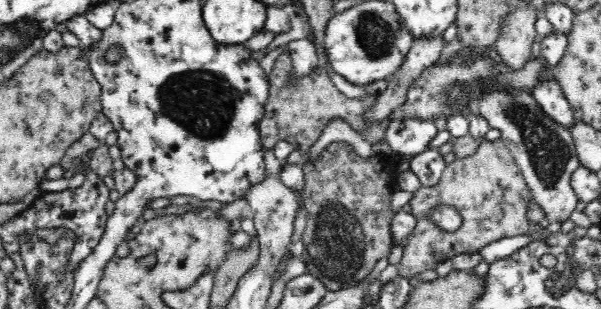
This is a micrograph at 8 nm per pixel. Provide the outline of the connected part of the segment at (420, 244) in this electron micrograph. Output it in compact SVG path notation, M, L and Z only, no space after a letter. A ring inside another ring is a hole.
M502 139L486 140L471 156L450 161L436 185L422 185L414 191L410 205L416 227L398 263L398 275L412 279L458 255L480 251L493 241L528 234L527 208L533 198L514 156ZM446 205L456 209L464 221L457 231L443 231L433 221L433 210Z

